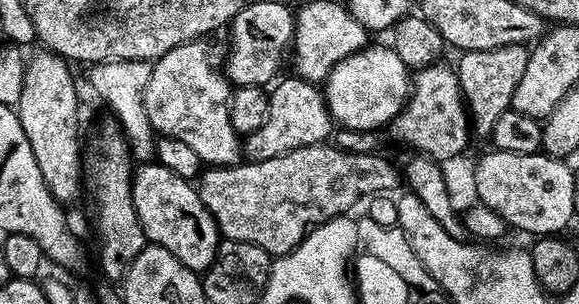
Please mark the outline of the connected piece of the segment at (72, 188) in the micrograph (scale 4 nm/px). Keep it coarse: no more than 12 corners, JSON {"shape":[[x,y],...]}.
{"shape":[[25,63],[16,113],[48,192],[84,186],[71,63]]}

